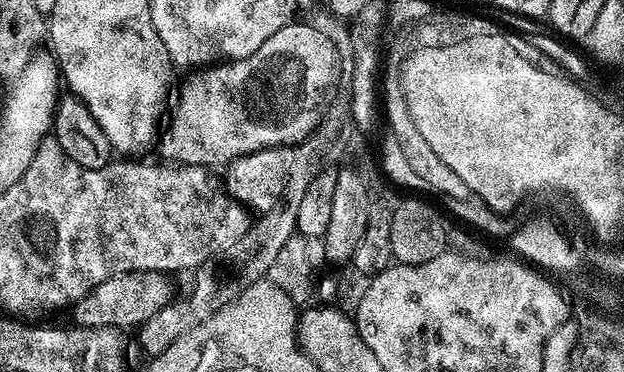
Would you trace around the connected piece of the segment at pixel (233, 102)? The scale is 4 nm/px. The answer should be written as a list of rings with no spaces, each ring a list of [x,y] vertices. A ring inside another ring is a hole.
[[[295,20],[290,23],[289,26],[285,26],[284,28],[280,28],[280,32],[274,33],[271,38],[268,40],[264,40],[264,44],[260,44],[260,48],[256,48],[256,52],[252,52],[252,56],[248,56],[247,58],[241,58],[240,60],[236,60],[235,62],[223,62],[221,64],[211,64],[205,68],[198,68],[193,71],[194,74],[191,76],[190,79],[187,80],[186,83],[182,86],[182,91],[178,94],[178,107],[174,110],[174,119],[170,122],[170,127],[165,127],[164,133],[161,135],[160,138],[160,146],[162,142],[162,154],[164,157],[163,159],[169,160],[171,163],[174,164],[181,164],[184,166],[204,166],[207,168],[218,168],[214,166],[222,166],[225,167],[227,164],[237,161],[238,158],[245,157],[246,154],[255,154],[258,150],[271,150],[272,148],[276,148],[277,146],[281,146],[283,148],[294,148],[298,146],[299,143],[302,143],[305,141],[307,137],[310,136],[311,133],[314,132],[314,130],[317,128],[318,123],[321,121],[321,119],[325,116],[325,112],[327,110],[328,105],[330,105],[332,95],[335,93],[334,85],[338,82],[338,54],[336,51],[334,51],[334,42],[332,39],[329,38],[328,35],[325,34],[322,30],[317,30],[314,26],[305,26],[304,23],[301,22],[301,20]]]

